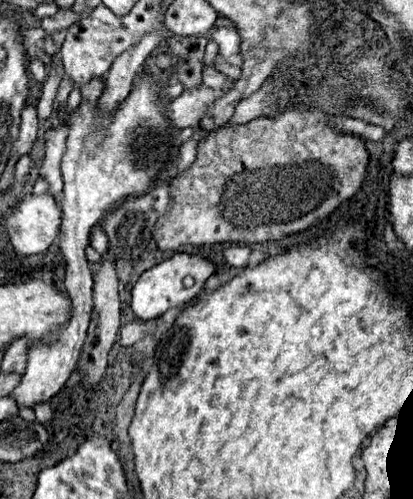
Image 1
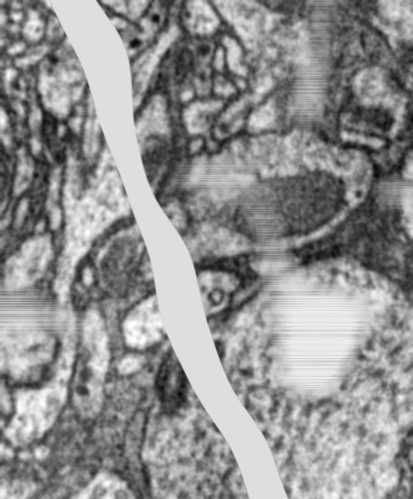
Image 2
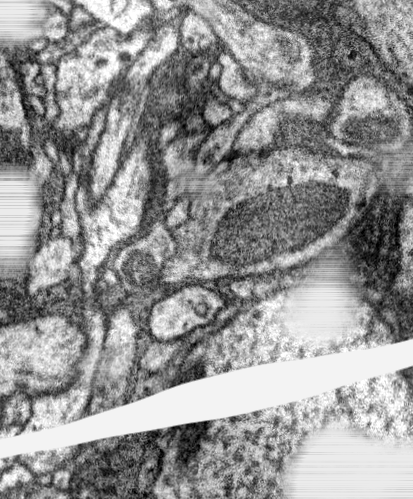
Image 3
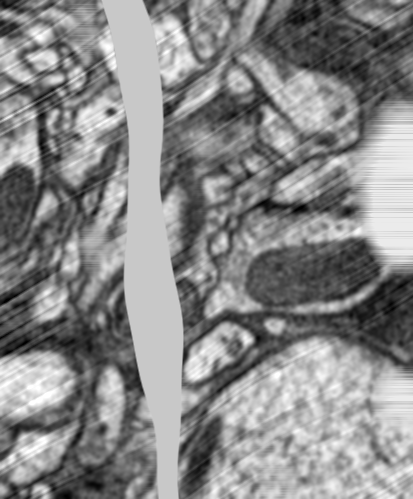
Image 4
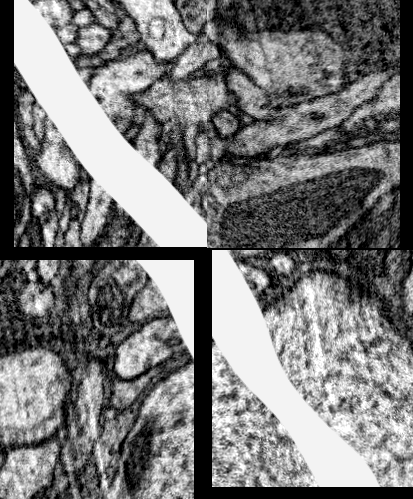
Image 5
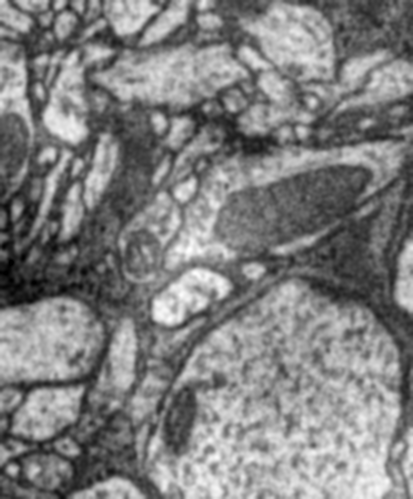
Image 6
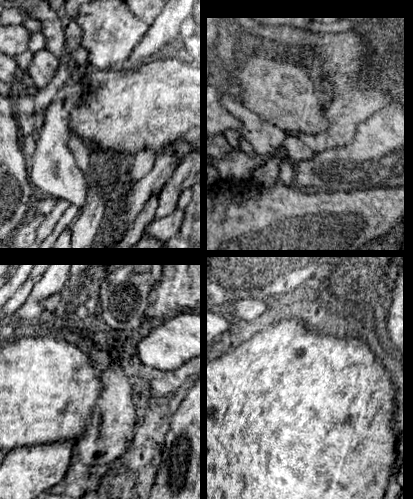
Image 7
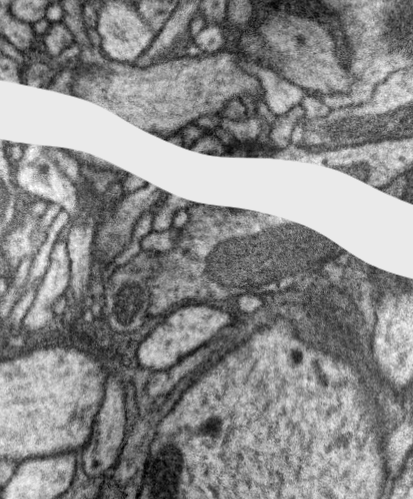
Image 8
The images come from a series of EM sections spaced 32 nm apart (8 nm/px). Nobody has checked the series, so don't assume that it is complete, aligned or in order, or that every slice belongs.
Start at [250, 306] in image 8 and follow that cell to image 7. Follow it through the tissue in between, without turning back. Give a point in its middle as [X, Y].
[249, 310]

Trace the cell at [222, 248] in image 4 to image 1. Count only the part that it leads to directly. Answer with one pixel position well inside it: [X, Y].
[188, 149]

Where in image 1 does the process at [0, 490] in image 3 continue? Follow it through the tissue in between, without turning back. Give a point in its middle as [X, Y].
[1, 411]

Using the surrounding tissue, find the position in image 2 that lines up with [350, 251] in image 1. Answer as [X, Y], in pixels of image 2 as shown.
[369, 256]

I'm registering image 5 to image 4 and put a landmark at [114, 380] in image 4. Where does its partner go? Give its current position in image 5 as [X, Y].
[95, 372]

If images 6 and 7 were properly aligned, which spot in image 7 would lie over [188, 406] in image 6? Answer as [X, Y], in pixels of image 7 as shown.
[188, 443]

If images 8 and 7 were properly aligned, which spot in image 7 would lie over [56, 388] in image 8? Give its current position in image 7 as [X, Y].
[44, 378]

